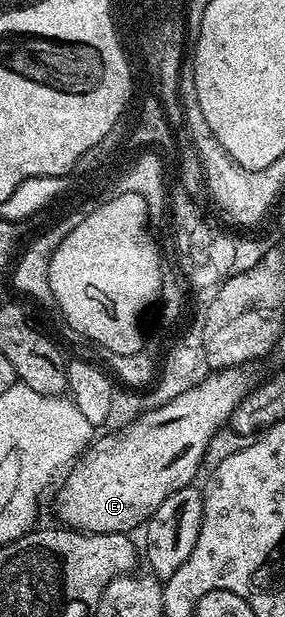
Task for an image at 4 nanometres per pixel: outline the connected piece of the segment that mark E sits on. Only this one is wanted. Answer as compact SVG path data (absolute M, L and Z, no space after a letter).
M241 366L210 371L197 385L191 386L166 405L142 411L142 416L131 421L126 428L109 432L106 436L98 435L64 473L65 481L57 496L61 516L65 519L62 521L76 531L95 534L129 534L134 531L132 528L140 529L148 524L155 510L159 510L159 506L163 506L163 502L167 502L175 490L188 488L196 481L193 479L197 471L202 471L208 444L214 435L230 423L233 411L251 391L251 383L244 376L244 371L246 369Z

